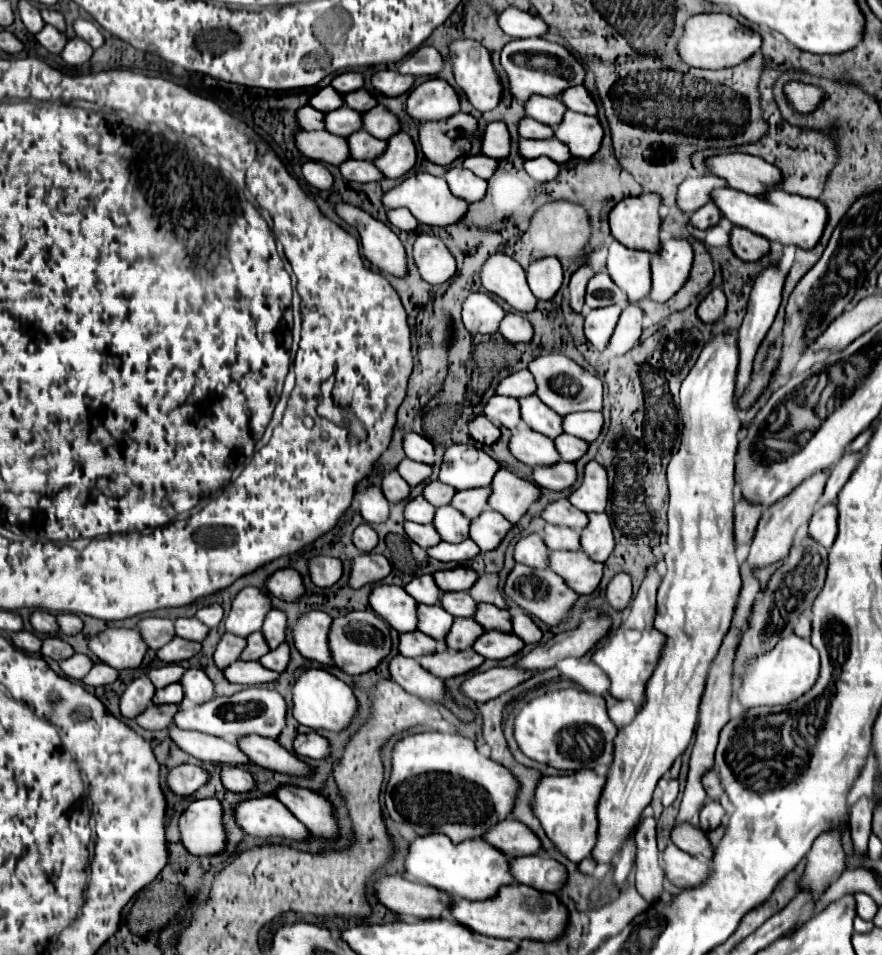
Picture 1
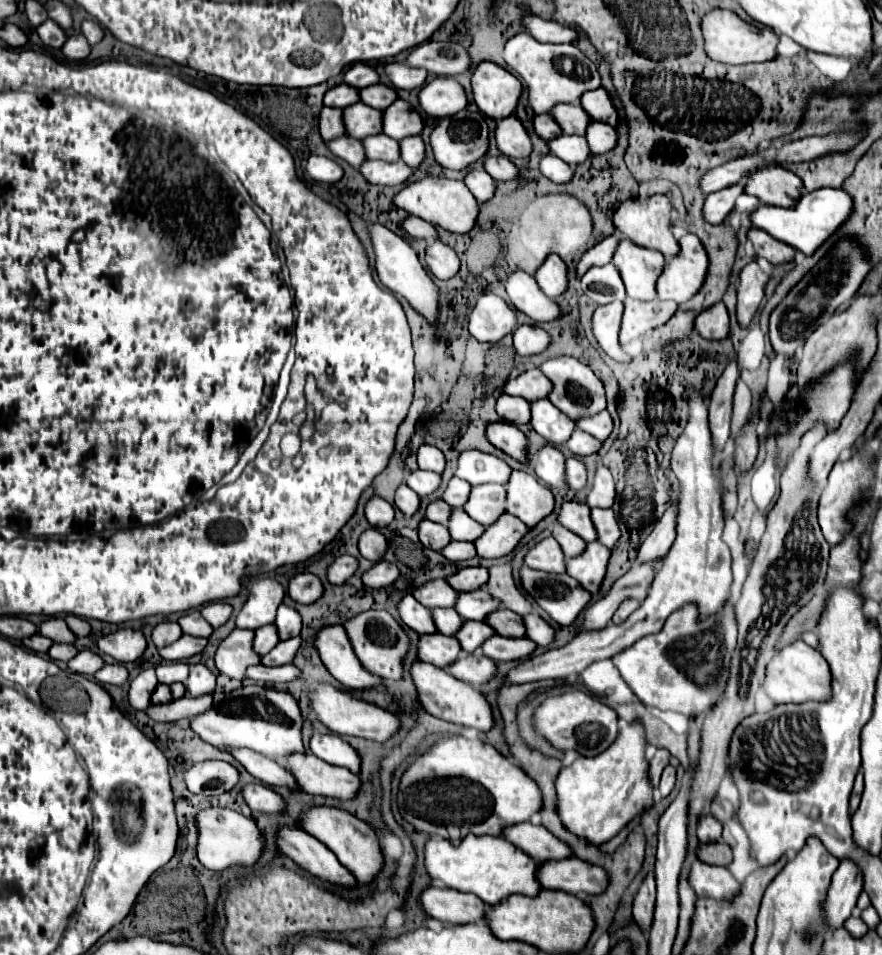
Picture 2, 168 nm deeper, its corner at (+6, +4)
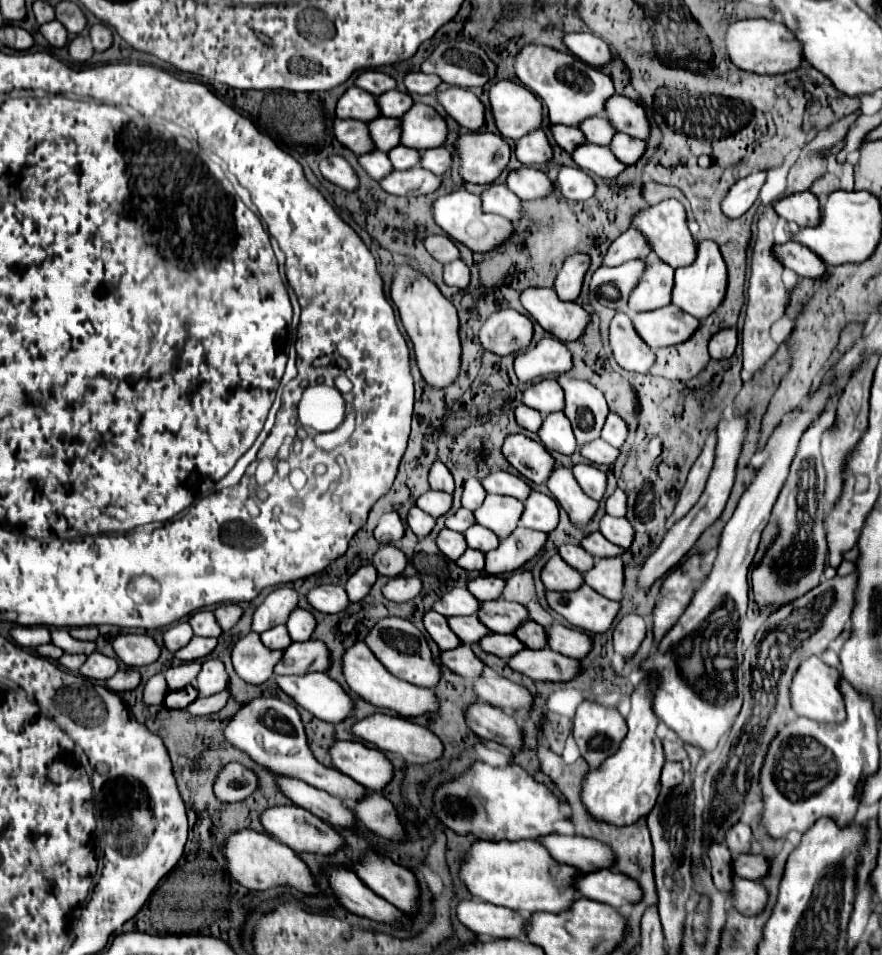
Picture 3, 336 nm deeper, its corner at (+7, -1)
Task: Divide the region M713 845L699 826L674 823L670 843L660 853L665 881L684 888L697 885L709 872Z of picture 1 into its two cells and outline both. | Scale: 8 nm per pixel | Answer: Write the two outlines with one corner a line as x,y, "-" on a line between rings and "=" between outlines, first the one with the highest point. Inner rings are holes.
688,822
674,823
670,832
670,842
689,856
702,858
706,862
711,861
714,847
699,826
=
671,842
660,853
660,857
665,881
676,888
697,885
709,872
706,860
689,856

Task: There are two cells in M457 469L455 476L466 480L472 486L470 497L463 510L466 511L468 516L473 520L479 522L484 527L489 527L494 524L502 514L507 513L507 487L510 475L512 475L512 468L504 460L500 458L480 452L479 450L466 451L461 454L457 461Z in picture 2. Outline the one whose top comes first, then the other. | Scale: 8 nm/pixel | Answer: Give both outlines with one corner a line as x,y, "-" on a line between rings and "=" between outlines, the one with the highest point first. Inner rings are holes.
479,450
462,453
457,461
457,465
455,476
466,480
472,487
491,483
507,487
510,475
513,472
512,468
504,460
487,453
484,454
484,452
480,452
=
482,484
472,487
470,497
463,510
484,527
494,524
502,514
507,513
505,486

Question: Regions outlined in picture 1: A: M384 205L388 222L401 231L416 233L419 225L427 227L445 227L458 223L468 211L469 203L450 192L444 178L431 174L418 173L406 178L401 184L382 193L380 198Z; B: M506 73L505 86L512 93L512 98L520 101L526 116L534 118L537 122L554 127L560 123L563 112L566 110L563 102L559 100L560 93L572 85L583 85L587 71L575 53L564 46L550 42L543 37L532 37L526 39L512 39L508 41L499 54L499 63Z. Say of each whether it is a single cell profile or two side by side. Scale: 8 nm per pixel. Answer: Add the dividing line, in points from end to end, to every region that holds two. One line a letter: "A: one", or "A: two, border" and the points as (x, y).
A: two, border (385, 209), (403, 206), (419, 224)
B: two, border (558, 97), (534, 93), (522, 103)

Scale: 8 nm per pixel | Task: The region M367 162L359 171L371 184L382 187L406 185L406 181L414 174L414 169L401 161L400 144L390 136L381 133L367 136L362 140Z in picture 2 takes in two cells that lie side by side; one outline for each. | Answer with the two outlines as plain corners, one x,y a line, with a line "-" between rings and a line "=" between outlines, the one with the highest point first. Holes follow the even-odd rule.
384,133
367,136
362,142
367,159
390,163
401,161
400,144
=
370,159
362,164
359,171
371,184
397,188
406,185
406,181
414,174
414,169
403,161
390,163

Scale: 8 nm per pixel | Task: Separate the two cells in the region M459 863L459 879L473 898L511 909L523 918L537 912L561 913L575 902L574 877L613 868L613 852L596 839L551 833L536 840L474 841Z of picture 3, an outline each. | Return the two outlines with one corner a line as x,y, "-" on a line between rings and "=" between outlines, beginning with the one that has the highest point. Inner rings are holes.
551,833
536,838
538,844
547,849
552,859
570,865
580,874
613,868
613,852
610,847
596,839
587,839
579,835
560,835
=
536,840
474,841
460,861
459,879
473,898
501,906
501,908
511,909
523,918
528,918
530,914
537,912
561,913
569,909
577,898
573,881
574,877
580,874
579,870
552,859
547,849
544,849
543,845
538,844

